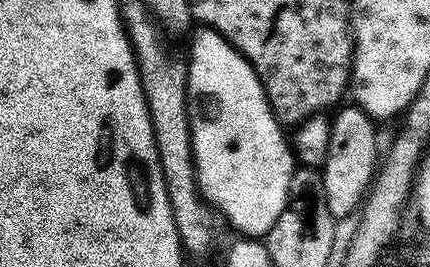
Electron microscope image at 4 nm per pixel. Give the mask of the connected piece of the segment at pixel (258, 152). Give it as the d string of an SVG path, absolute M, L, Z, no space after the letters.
M201 28L198 31L197 39L193 42L193 58L191 57L189 62L189 121L193 123L193 159L197 165L197 184L201 187L201 196L206 203L212 206L222 219L229 218L230 224L241 233L238 235L249 240L265 240L268 239L271 228L275 228L279 216L283 216L283 212L289 207L291 180L295 169L295 151L290 139L288 137L285 139L286 131L273 113L273 105L270 104L261 83L261 77L254 72L253 65L219 31L208 28Z

